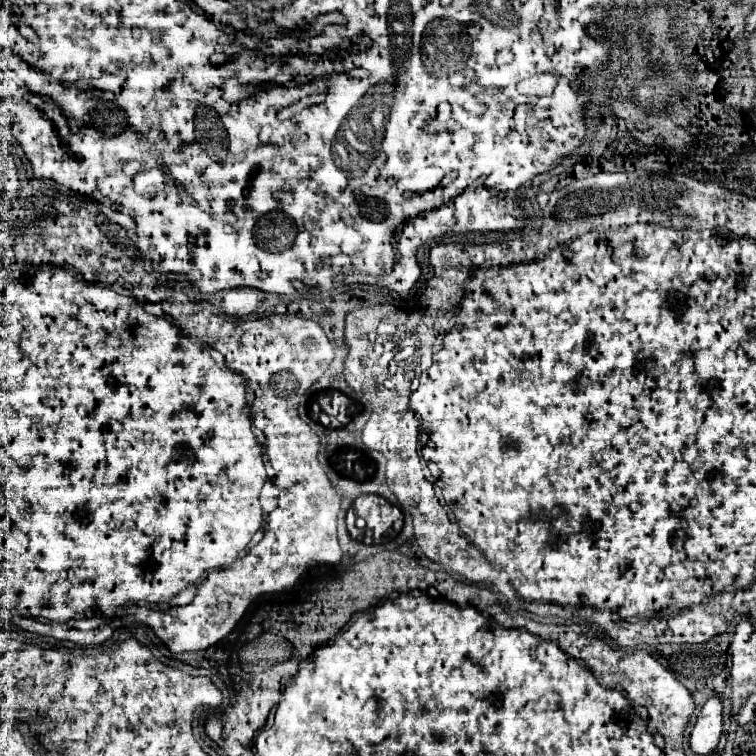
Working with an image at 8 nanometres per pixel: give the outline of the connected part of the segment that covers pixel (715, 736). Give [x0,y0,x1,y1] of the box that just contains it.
[690,698,722,754]

